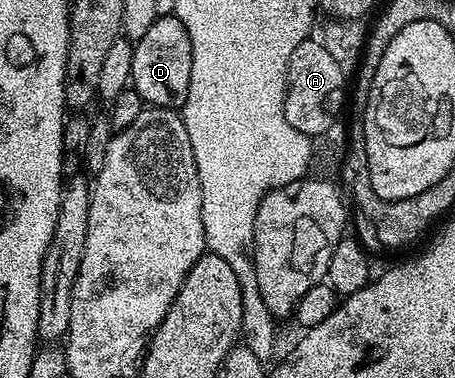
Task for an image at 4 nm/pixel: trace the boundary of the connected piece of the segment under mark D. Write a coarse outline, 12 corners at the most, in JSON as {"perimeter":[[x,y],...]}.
{"perimeter":[[157,16],[135,39],[130,86],[148,106],[183,107],[192,45]]}

